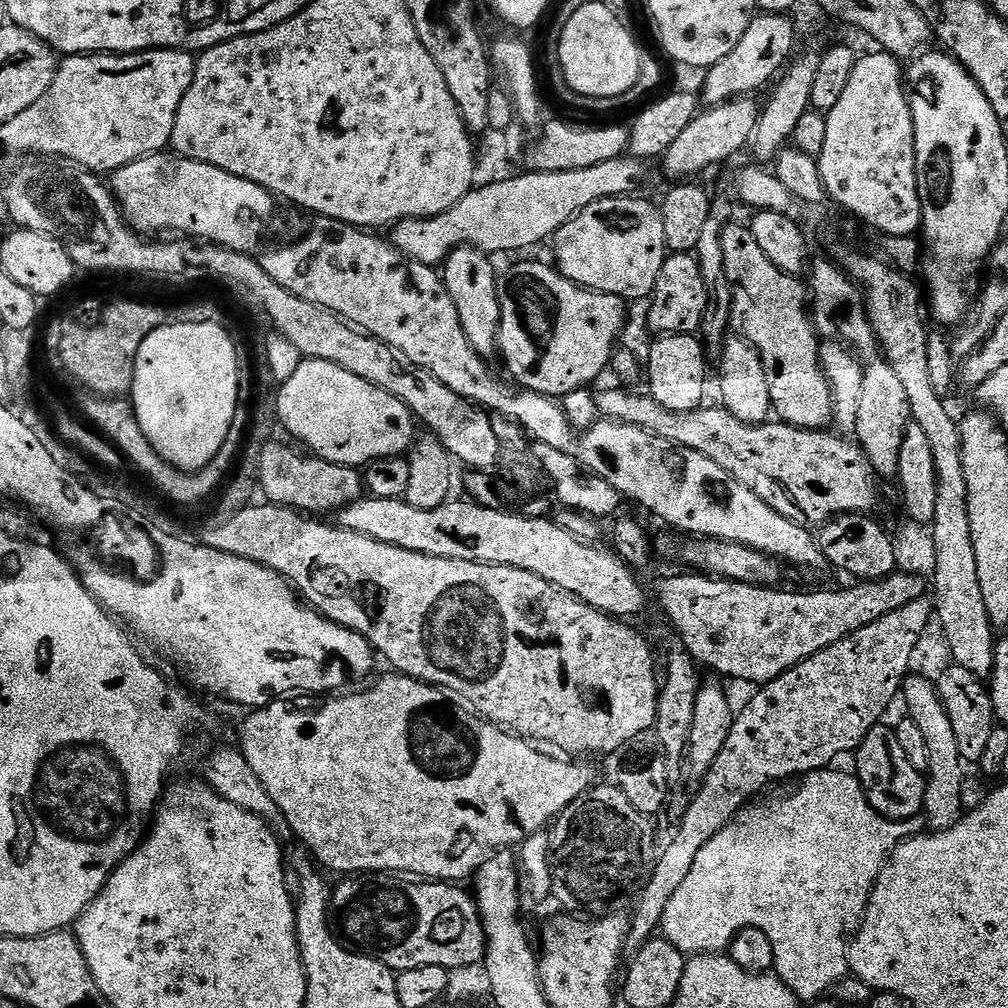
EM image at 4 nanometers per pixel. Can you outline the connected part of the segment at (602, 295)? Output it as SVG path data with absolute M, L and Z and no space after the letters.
M532 260L526 261L525 264L514 265L505 276L503 273L496 281L496 289L498 290L498 302L500 303L500 329L496 335L498 352L501 357L504 355L504 364L508 367L509 372L507 375L521 389L537 392L543 396L563 398L566 394L570 394L574 390L588 388L591 385L591 380L598 379L603 374L604 368L606 372L606 369L611 365L613 355L618 348L616 339L619 338L620 331L624 328L624 307L626 307L626 301L623 296L611 296L609 292L593 292L590 288L581 288L573 280L567 280L555 267L549 266L547 268L546 265L535 264Z

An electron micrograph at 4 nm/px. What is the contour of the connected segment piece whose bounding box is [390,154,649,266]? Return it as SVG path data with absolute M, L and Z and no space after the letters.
M631 154L610 158L610 162L598 162L598 166L586 166L582 170L558 170L557 172L533 172L513 175L511 179L494 182L493 185L473 187L450 210L421 220L400 220L391 229L390 243L403 256L433 266L443 262L455 248L471 246L485 254L492 252L520 252L532 248L543 240L551 241L556 232L570 218L574 218L586 206L602 198L627 196L639 193L648 180L649 165Z

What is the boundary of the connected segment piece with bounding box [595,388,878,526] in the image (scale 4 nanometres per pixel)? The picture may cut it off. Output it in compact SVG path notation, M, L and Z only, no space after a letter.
M604 388L595 393L596 405L600 416L607 420L619 420L623 424L634 424L652 434L658 434L675 444L686 446L690 450L698 450L698 454L706 454L710 462L718 462L726 474L738 478L742 486L754 490L762 502L766 502L778 514L790 518L805 526L823 526L836 516L849 514L868 514L876 504L876 483L878 477L870 466L866 454L859 443L851 439L843 440L832 430L819 428L796 428L793 424L783 422L765 422L763 424L747 424L742 418L730 414L723 406L708 408L701 406L689 412L666 410L650 394L644 396L640 392L627 392L624 388Z

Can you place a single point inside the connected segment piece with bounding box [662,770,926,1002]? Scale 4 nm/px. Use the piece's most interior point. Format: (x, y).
(801, 869)

